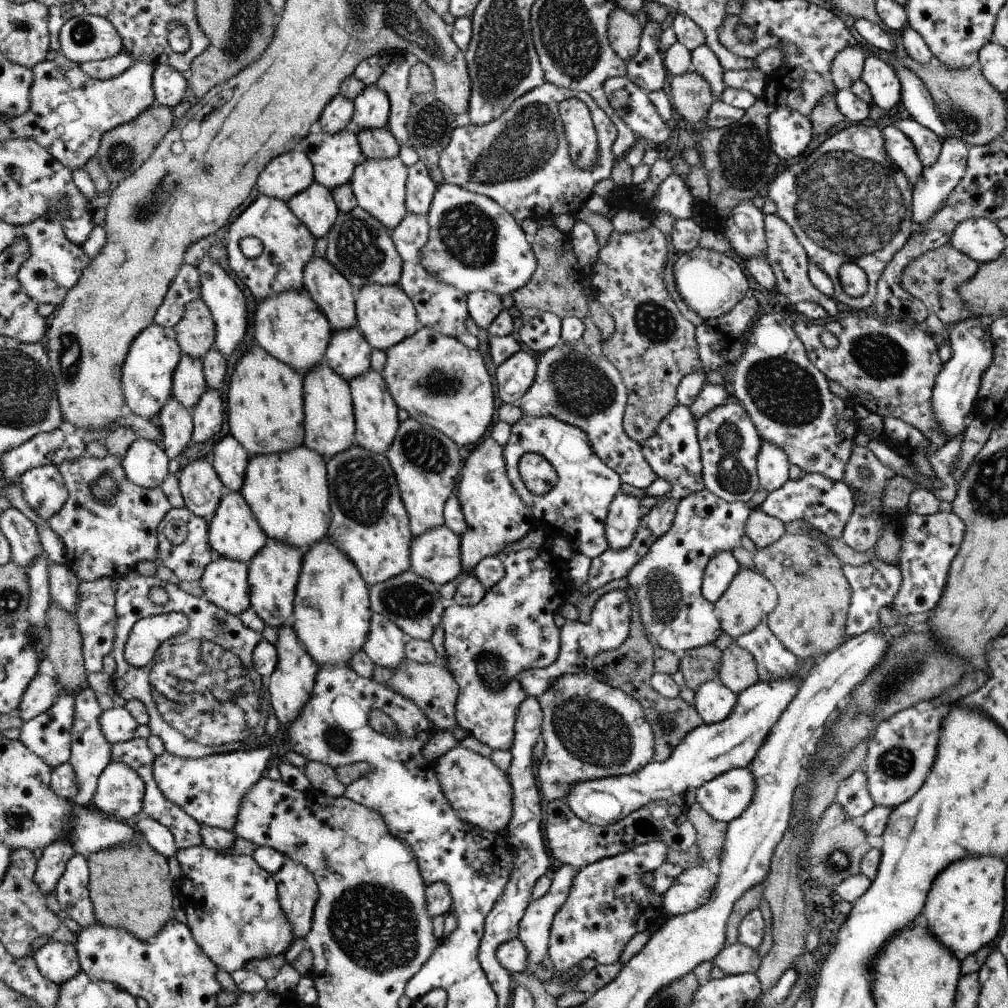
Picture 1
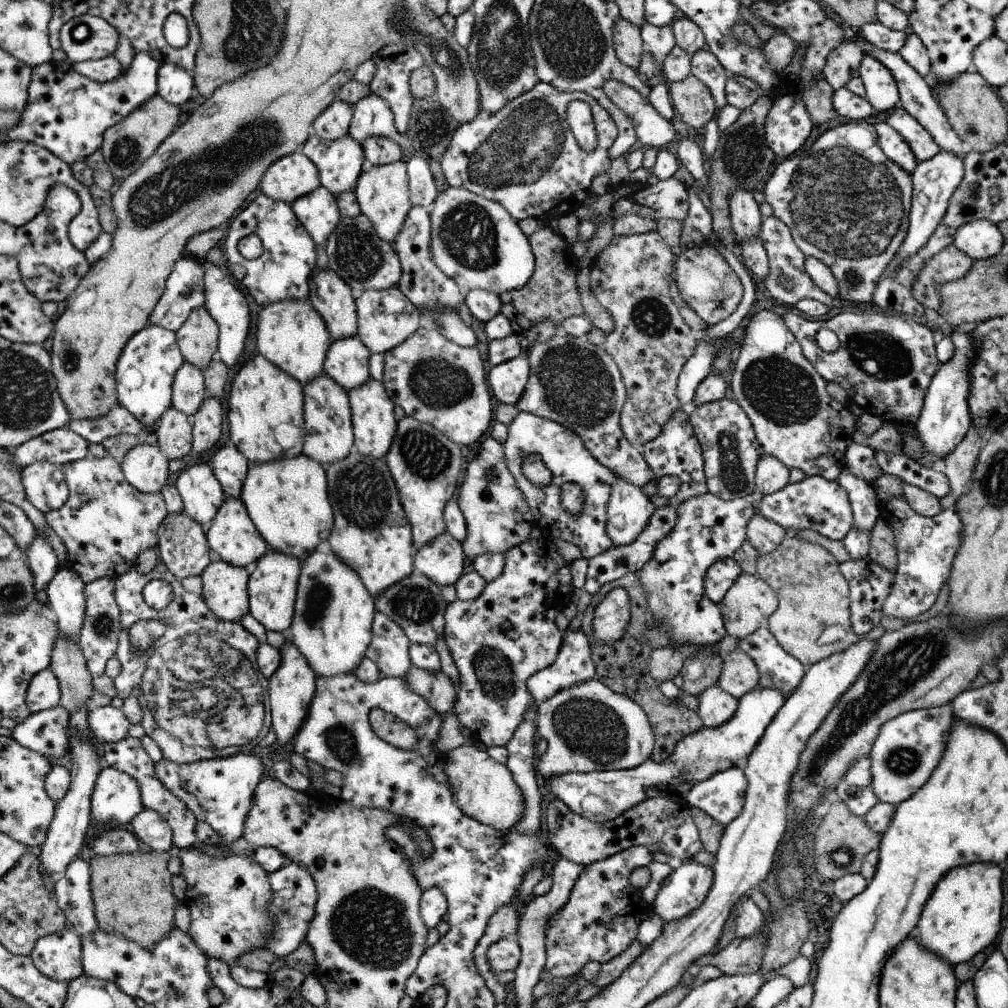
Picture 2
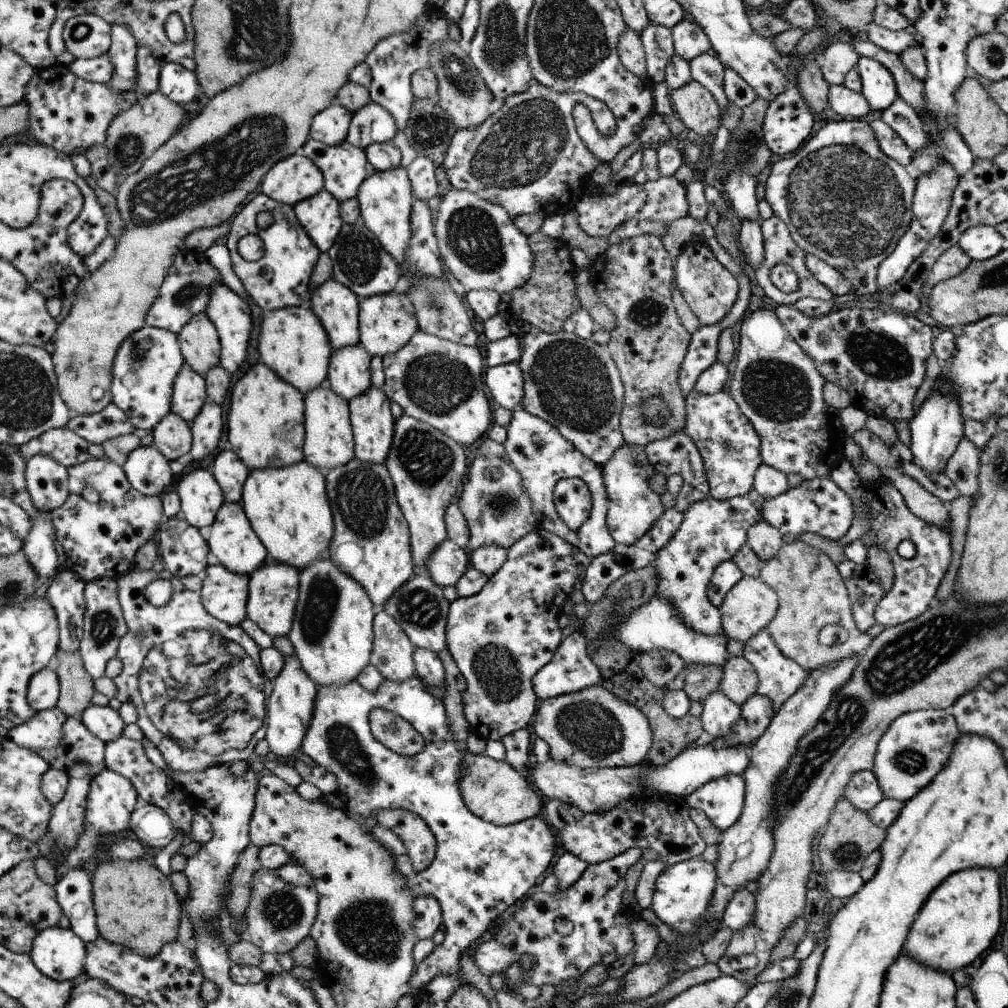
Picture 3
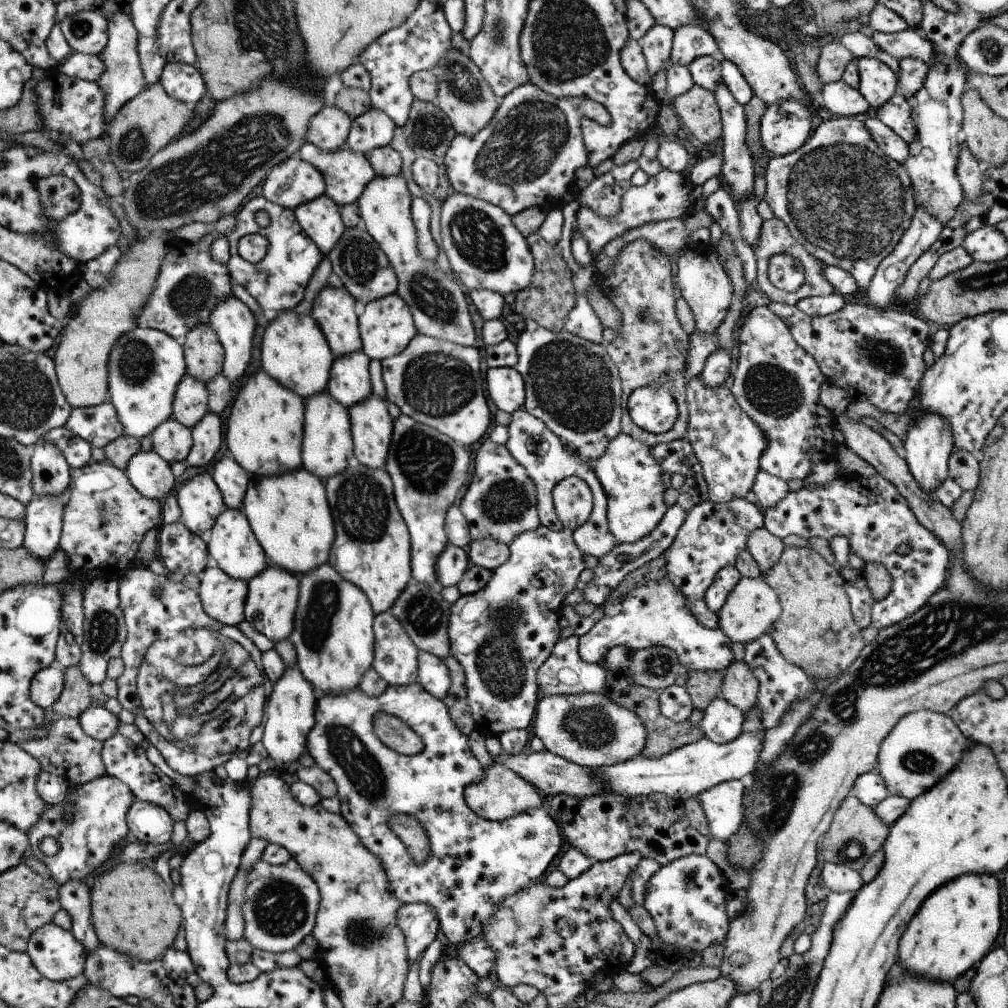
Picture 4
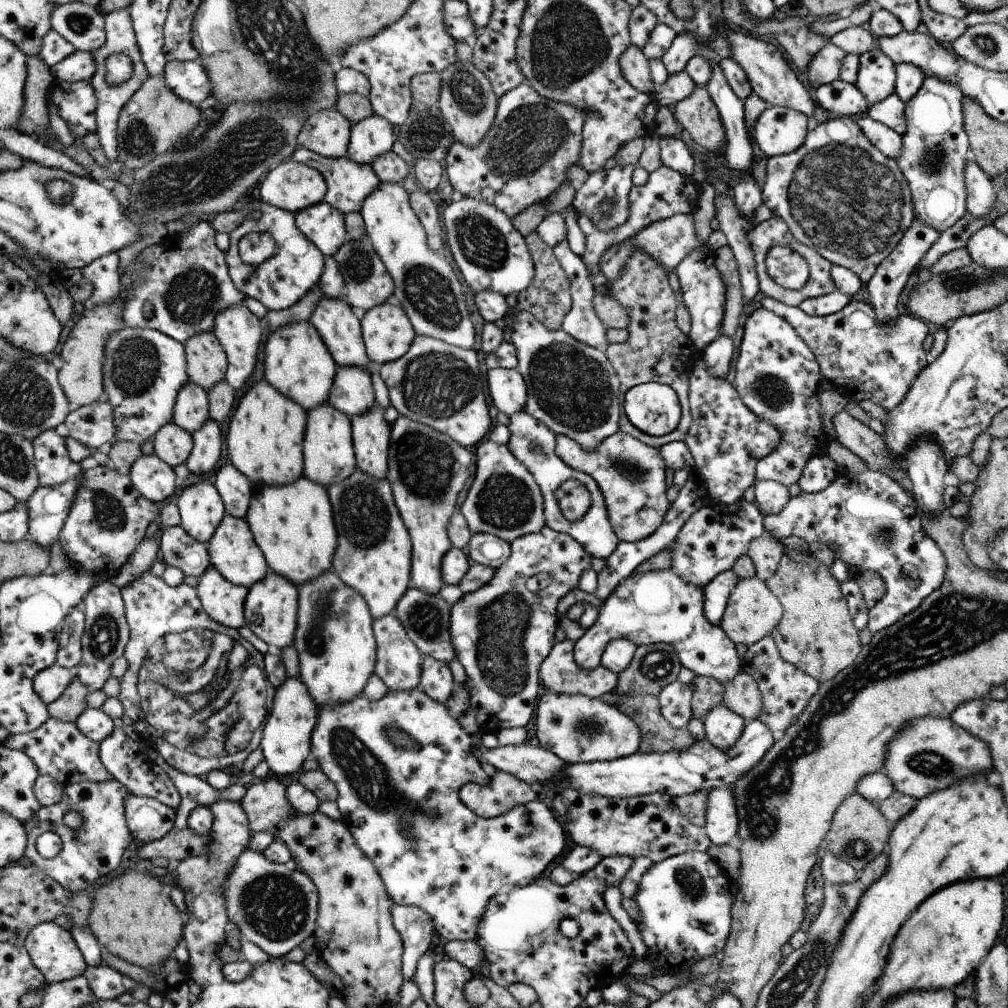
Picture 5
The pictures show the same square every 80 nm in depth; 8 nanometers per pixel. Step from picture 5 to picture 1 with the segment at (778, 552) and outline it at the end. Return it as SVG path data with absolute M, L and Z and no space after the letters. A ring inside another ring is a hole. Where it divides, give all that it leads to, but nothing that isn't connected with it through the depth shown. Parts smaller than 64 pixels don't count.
M753 507L753 512L748 519L748 525L745 528L745 536L748 536L757 549L762 550L774 542L782 539L786 534L785 524L772 518L766 512L762 512L757 507Z

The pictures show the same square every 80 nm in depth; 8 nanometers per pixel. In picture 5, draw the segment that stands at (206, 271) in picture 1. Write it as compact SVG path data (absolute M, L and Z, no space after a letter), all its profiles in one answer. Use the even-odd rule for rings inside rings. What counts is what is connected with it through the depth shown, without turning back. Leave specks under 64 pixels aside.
M243 304L226 308L217 316L213 333L221 342L229 360L229 369L226 372L225 382L237 391L244 386L244 382L250 378L252 370L256 368L256 358L260 350L260 340L262 340L262 324L260 320L246 308Z

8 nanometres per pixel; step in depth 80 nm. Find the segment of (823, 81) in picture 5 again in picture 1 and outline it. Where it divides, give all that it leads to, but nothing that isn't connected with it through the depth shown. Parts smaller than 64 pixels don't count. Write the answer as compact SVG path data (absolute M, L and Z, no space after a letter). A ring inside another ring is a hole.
M846 46L830 66L837 90L850 89L862 77L867 54L859 46Z

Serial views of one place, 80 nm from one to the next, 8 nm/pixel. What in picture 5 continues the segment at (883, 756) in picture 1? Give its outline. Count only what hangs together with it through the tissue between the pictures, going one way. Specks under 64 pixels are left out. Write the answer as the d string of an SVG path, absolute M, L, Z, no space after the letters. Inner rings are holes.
M914 718L888 744L883 773L892 780L894 789L911 798L922 799L934 790L954 784L966 776L987 776L993 771L992 754L986 742L972 736L949 718Z

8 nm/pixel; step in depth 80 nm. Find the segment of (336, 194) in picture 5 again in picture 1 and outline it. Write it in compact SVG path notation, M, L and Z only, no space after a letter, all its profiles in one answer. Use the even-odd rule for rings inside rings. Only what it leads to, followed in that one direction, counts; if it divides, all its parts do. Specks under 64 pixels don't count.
M348 130L336 134L310 133L300 142L300 151L313 162L315 182L331 191L336 186L350 183L354 168L365 159L357 134Z

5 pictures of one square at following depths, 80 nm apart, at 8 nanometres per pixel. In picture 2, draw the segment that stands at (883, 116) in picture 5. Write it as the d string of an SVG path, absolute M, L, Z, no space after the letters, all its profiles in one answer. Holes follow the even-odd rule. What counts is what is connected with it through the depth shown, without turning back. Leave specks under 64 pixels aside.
M897 106L893 111L886 118L886 123L906 140L918 164L930 160L930 158L941 152L938 144L934 142L934 138L916 121L916 118L908 110Z

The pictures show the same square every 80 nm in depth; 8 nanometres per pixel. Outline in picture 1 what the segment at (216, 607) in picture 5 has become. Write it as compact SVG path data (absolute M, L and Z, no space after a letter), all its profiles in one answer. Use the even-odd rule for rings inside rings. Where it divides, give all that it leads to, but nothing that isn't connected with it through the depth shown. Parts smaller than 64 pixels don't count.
M219 557L205 570L201 585L203 597L232 616L239 617L252 606L246 563Z

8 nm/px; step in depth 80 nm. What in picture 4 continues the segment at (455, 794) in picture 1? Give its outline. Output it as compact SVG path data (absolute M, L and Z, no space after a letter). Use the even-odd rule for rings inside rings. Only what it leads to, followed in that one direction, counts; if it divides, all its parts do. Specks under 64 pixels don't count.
M496 761L485 769L484 780L470 784L464 796L465 802L478 816L490 821L508 820L524 810L534 810L538 806L545 806L543 795L532 783L526 782L521 775Z

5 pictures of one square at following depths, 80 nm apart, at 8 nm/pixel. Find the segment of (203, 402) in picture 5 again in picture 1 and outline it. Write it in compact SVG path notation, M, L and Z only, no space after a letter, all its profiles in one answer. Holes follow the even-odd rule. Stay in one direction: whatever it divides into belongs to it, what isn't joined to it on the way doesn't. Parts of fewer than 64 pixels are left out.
M183 354L173 378L173 398L191 410L207 392L203 362Z

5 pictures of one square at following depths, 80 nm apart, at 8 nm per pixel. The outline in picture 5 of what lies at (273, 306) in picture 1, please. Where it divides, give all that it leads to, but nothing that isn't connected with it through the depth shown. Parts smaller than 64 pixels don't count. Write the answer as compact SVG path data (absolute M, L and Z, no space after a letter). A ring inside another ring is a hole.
M310 321L286 324L274 331L264 346L264 373L270 386L300 404L314 410L329 402L336 378L336 364L317 328Z

